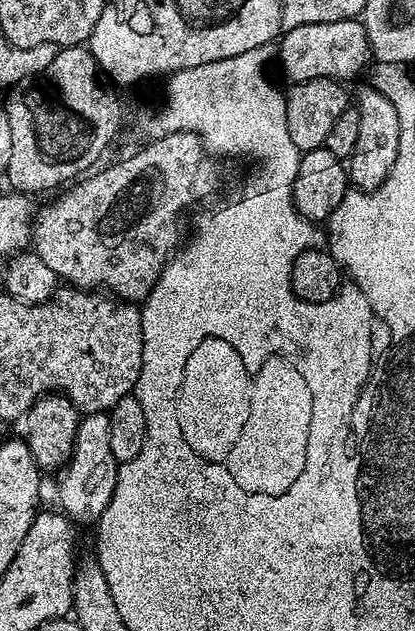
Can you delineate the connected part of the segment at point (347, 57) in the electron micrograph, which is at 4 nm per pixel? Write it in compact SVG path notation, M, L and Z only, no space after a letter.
M358 19L302 24L282 33L278 44L277 64L279 60L284 74L289 78L288 81L296 84L313 78L329 78L348 82L347 80L353 79L366 66L367 60L372 59L371 43L367 37L367 31Z

